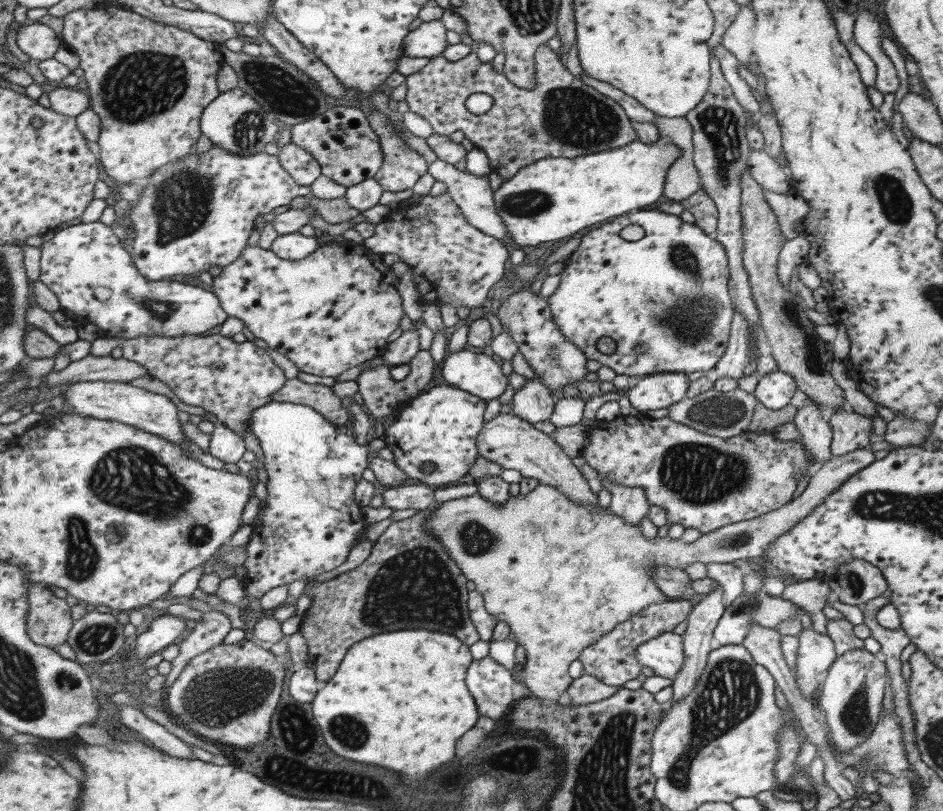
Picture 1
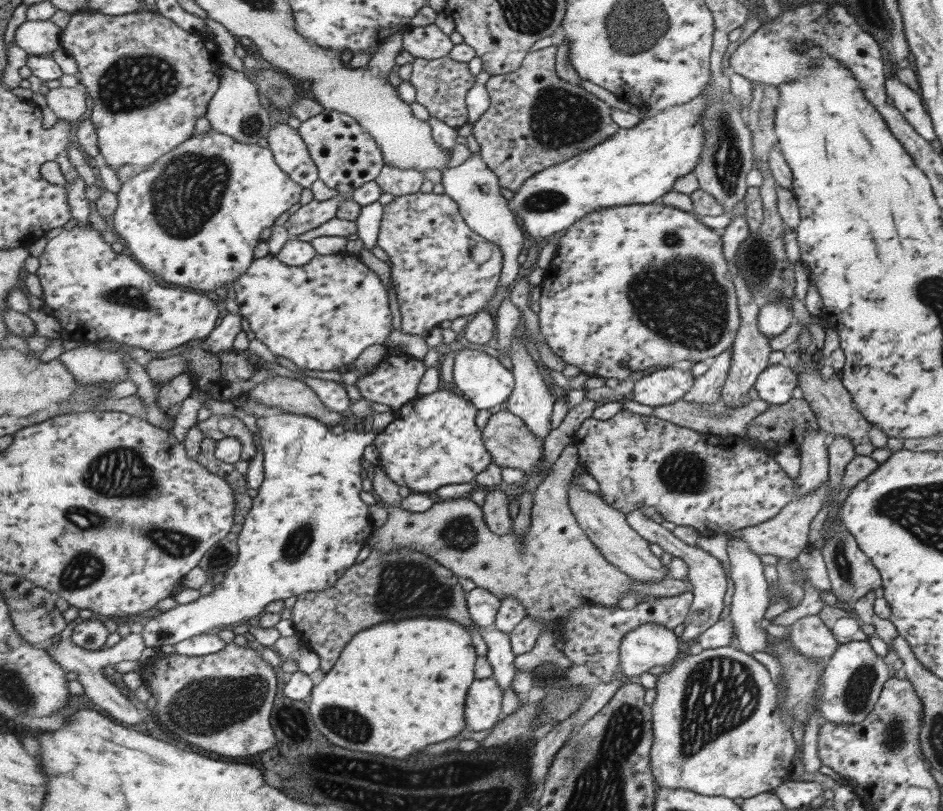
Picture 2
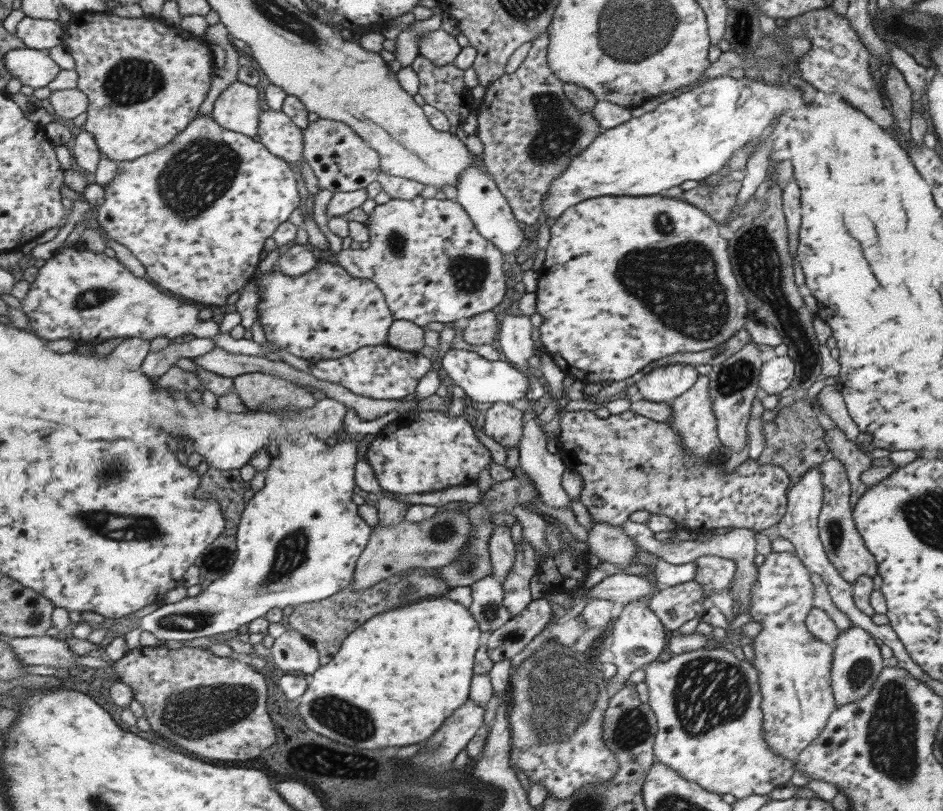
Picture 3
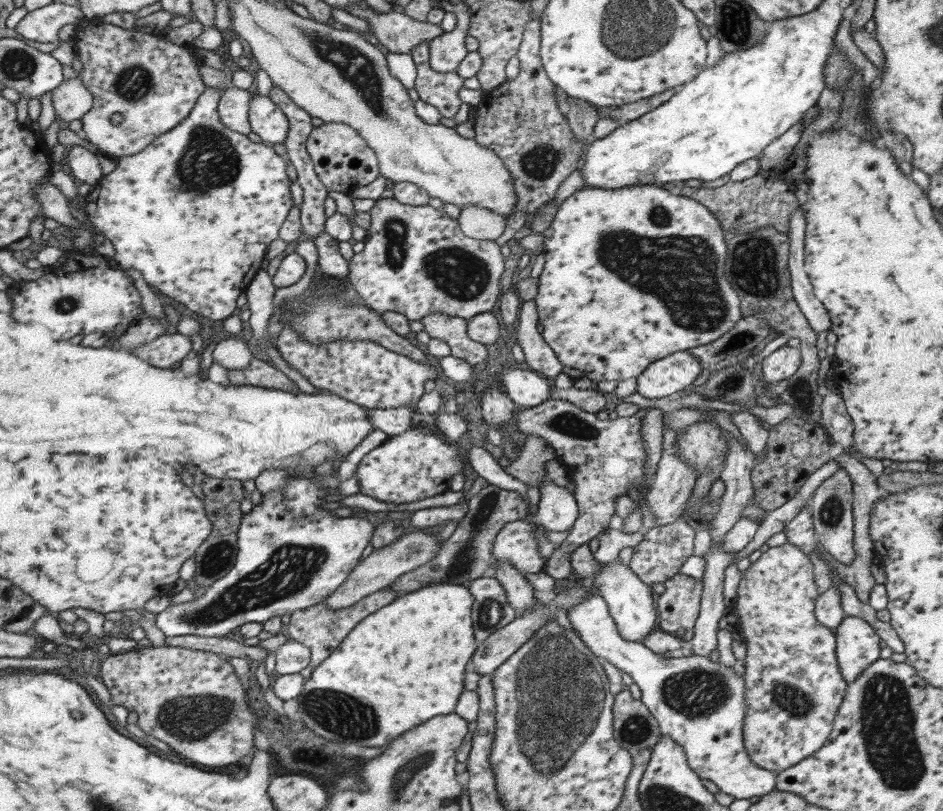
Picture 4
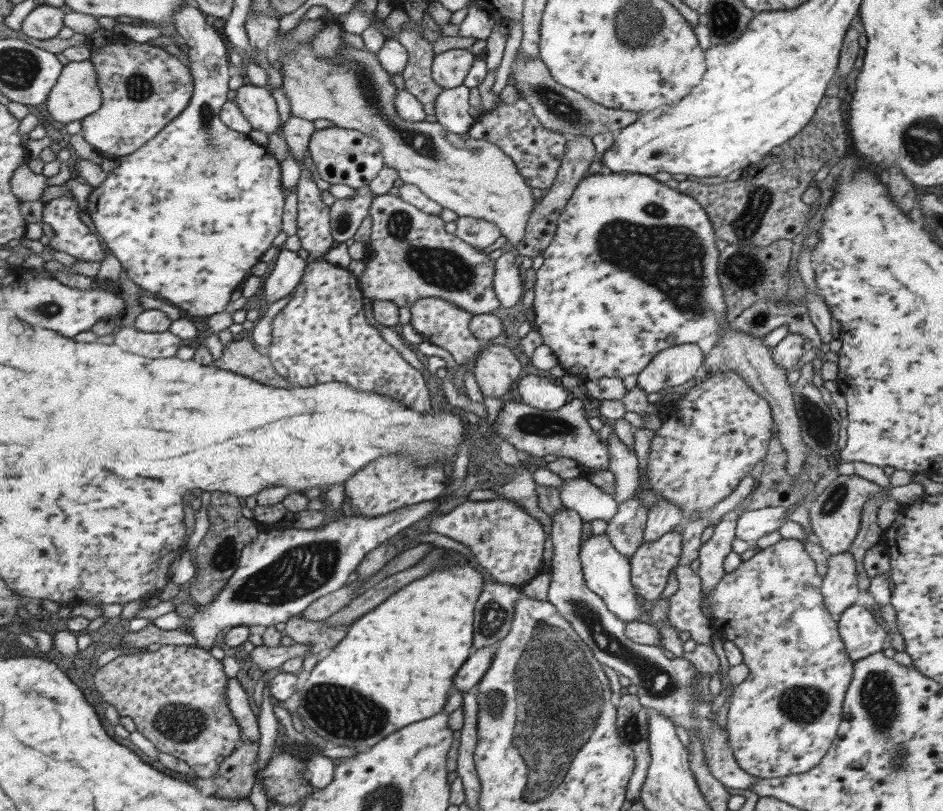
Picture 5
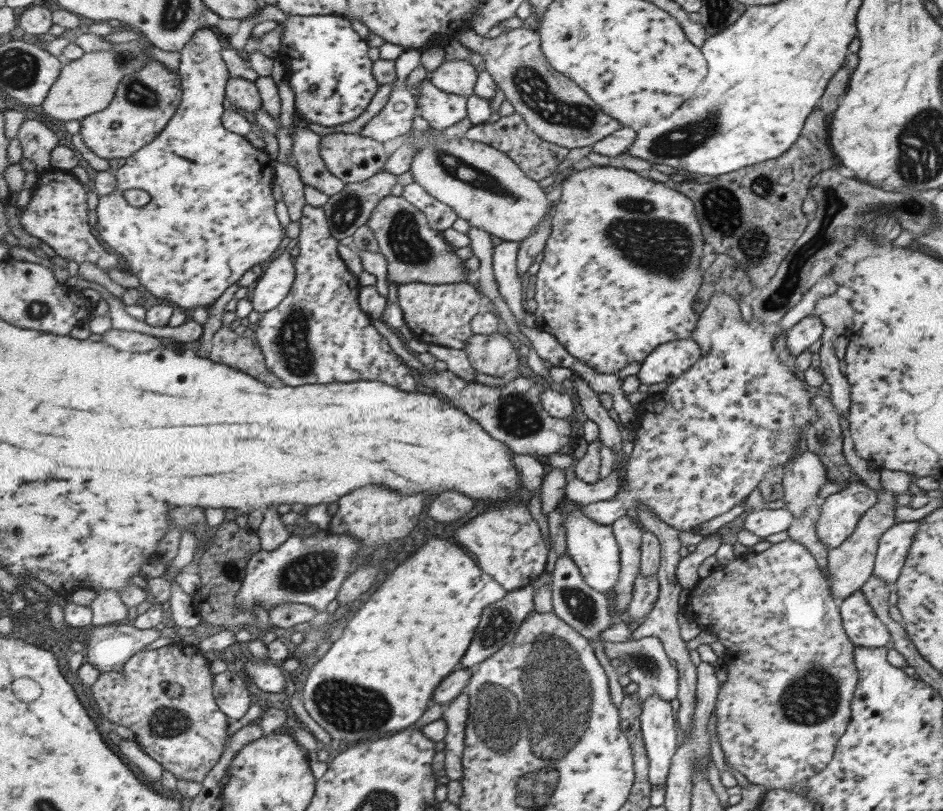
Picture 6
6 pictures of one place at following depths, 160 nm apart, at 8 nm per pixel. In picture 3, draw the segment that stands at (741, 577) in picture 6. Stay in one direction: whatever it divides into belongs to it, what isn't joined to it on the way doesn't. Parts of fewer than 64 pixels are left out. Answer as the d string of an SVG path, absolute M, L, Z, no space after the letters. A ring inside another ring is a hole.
M771 551L764 556L763 563L756 568L748 602L751 620L760 624L759 633L753 638L753 657L749 662L757 671L759 709L763 714L763 741L767 743L771 753L793 761L813 739L821 734L827 725L828 716L837 707L831 692L832 646L817 640L804 623L812 607L813 593L810 573L801 560L792 552Z

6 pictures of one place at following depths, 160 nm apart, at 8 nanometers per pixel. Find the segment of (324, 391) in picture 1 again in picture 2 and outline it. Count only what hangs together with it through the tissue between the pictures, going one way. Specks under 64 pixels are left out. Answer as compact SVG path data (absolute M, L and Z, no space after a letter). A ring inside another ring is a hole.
M278 376L257 385L248 396L267 406L289 410L293 414L310 415L330 426L341 422L341 413L327 408L314 392L309 384L301 380Z

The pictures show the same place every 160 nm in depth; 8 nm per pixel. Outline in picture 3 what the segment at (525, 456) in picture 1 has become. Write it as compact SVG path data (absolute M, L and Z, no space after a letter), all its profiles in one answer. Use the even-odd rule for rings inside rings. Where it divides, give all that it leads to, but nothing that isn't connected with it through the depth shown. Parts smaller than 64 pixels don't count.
M494 403L484 414L485 436L505 448L518 446L522 435L522 412L507 403ZM592 520L591 529L587 533L587 552L595 554L600 560L615 564L619 568L618 572L637 564L637 560L630 561L637 544L622 531L620 525L611 526L606 522Z

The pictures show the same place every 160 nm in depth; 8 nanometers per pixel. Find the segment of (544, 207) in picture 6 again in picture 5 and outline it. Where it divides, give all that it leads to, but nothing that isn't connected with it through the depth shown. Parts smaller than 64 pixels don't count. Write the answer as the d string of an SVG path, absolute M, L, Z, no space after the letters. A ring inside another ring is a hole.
M315 36L301 43L300 46L297 47L297 50L291 51L291 53L281 53L279 57L279 61L283 65L284 70L284 84L282 88L287 93L288 99L291 101L292 114L298 115L299 118L311 119L312 121L319 120L319 118L325 118L325 120L330 120L337 126L360 130L365 134L371 135L373 138L379 139L379 142L382 142L382 151L387 167L396 168L400 178L406 183L416 184L427 196L429 196L429 198L432 198L435 202L439 202L439 206L452 210L458 217L469 216L492 222L499 230L499 233L501 233L501 236L505 236L505 239L507 239L511 245L515 246L522 241L523 236L525 235L525 225L528 216L536 204L536 201L531 193L532 188L524 181L524 178L519 174L518 168L515 168L512 160L502 150L499 150L498 146L485 140L471 138L469 135L452 133L451 131L448 131L445 126L441 126L438 121L436 123L419 123L409 122L408 120L401 118L397 107L397 85L394 83L391 74L383 68L382 62L379 62L377 53L359 50L346 45L338 54L336 54L334 60L330 60L330 58L322 58L322 55L318 54L317 50L314 50L312 40L315 40Z

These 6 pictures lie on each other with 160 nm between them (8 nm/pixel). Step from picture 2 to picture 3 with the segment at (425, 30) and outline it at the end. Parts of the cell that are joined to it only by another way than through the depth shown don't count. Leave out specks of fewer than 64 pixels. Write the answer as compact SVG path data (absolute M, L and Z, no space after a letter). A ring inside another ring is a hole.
M443 30L431 31L420 40L420 54L431 59L436 66L449 64L459 54L455 37Z

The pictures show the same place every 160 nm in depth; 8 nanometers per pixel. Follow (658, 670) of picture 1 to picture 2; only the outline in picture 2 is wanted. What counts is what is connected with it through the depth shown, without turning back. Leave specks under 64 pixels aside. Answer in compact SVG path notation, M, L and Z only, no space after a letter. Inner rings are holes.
M655 623L640 624L619 641L618 670L633 681L653 666L668 668L681 654L680 640L672 630Z

